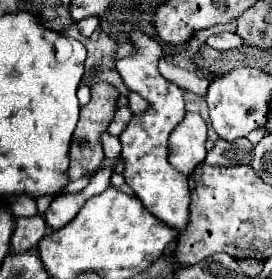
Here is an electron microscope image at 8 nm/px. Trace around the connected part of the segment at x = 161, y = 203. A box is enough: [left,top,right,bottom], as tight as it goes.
[117,31,189,235]

